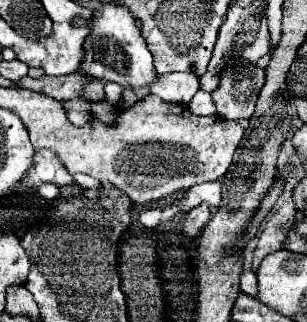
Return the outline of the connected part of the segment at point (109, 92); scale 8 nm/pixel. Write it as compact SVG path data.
M107 82L104 86L104 91L104 101L106 101L106 103L112 103L112 105L114 105L116 101L120 101L120 93L122 93L122 88L118 84Z

